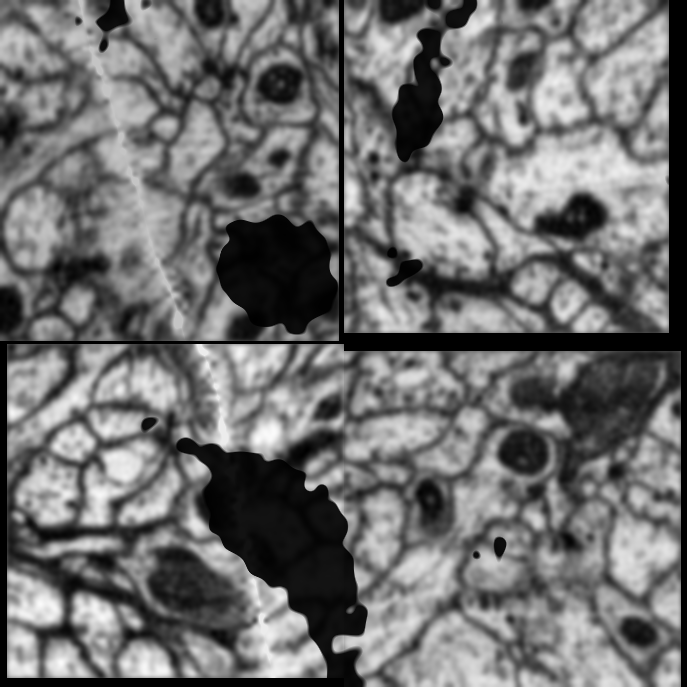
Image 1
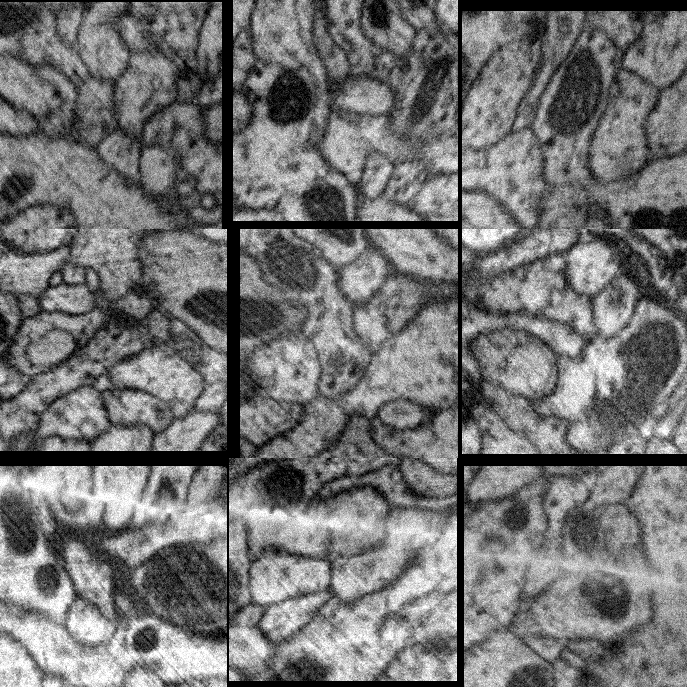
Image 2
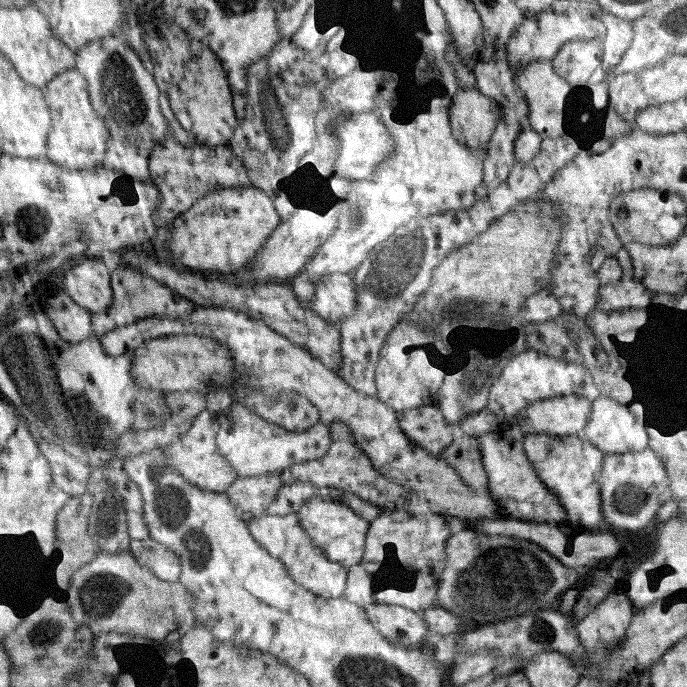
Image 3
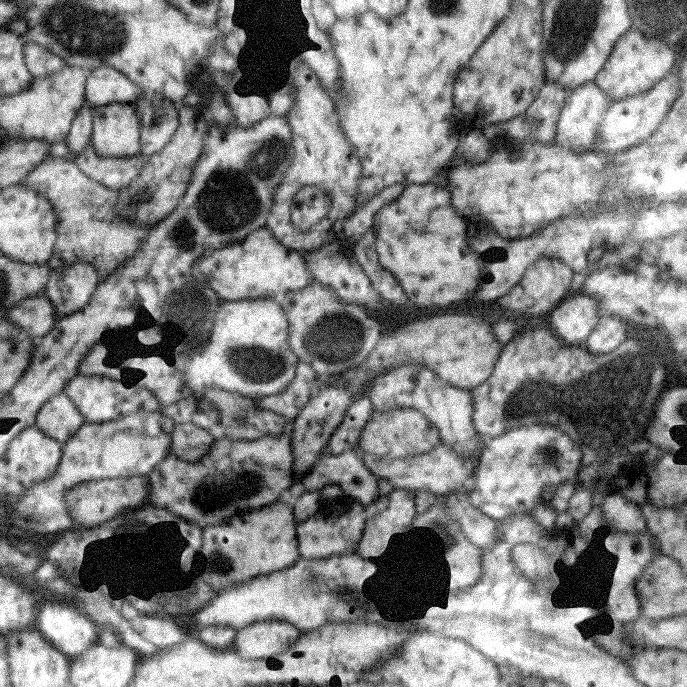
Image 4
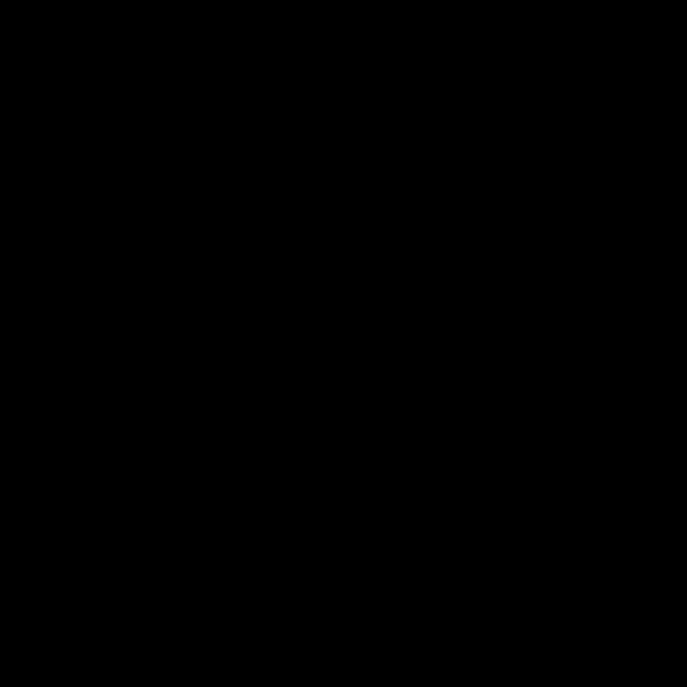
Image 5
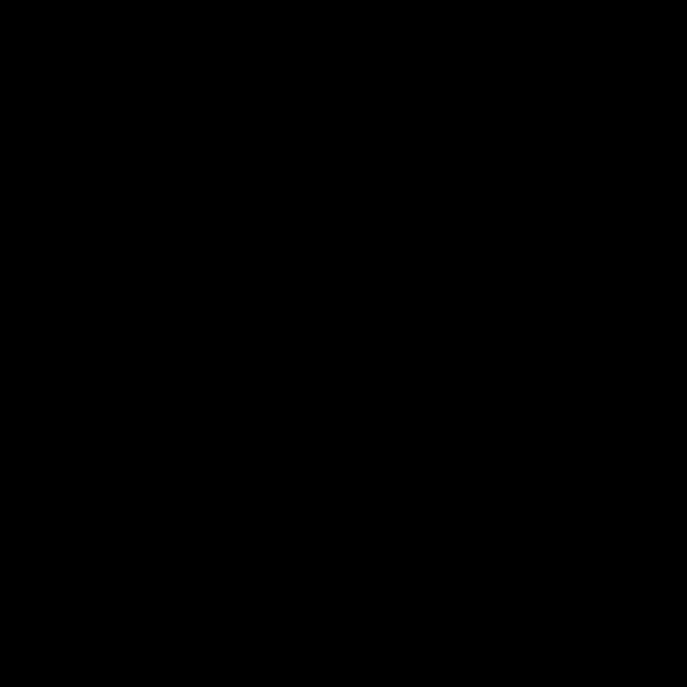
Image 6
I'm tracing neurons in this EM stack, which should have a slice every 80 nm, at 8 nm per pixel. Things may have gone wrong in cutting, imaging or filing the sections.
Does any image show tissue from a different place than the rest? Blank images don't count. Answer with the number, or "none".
none

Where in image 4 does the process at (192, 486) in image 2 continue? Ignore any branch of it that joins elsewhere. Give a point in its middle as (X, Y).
(190, 442)

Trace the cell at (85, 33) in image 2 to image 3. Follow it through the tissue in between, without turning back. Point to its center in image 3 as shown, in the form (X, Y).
(578, 59)

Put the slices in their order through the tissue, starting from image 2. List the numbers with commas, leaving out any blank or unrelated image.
2, 3, 1, 4

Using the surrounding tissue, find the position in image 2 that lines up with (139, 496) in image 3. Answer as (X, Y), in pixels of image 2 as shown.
(549, 506)

